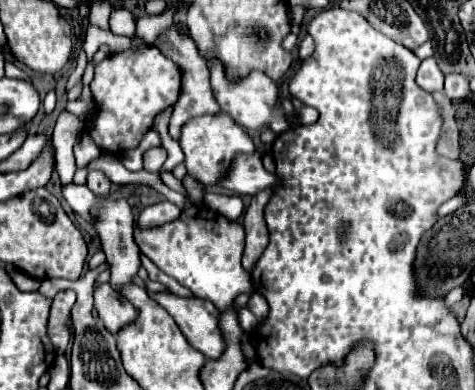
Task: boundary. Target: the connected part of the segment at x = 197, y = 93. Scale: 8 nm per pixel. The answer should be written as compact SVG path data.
M175 26L161 38L161 42L155 42L155 46L165 54L169 56L179 68L181 68L181 78L183 78L183 84L181 84L181 94L179 94L179 100L173 108L173 114L171 114L171 124L169 124L169 134L173 140L179 140L179 130L181 126L195 118L195 116L203 116L203 114L221 114L221 108L215 100L215 94L213 94L213 88L211 88L211 82L209 82L209 66L207 62L203 60L201 52L195 48L195 42L193 38L189 36L187 30L179 32Z

